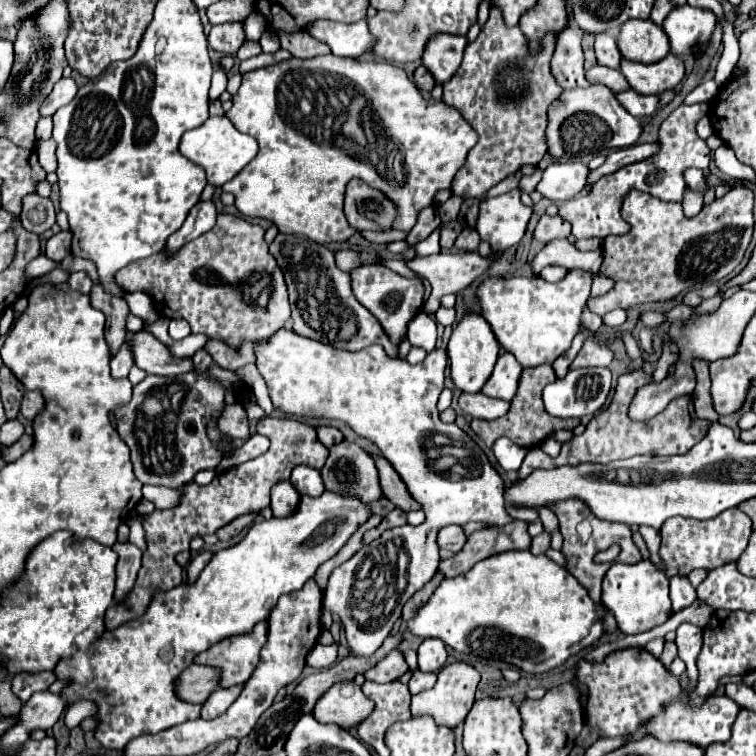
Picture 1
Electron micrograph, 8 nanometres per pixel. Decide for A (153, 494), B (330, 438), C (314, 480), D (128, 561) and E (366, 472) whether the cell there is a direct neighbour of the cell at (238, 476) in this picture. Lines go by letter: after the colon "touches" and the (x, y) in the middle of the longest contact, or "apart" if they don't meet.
A: touches (173, 505)
B: touches (320, 440)
C: touches (303, 464)
D: touches (135, 579)
E: touches (326, 460)

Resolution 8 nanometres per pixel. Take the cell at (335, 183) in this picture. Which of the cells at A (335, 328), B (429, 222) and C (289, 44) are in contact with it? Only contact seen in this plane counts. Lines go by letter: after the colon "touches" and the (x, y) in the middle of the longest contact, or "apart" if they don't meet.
A: touches (306, 237)
B: touches (418, 214)
C: touches (310, 57)

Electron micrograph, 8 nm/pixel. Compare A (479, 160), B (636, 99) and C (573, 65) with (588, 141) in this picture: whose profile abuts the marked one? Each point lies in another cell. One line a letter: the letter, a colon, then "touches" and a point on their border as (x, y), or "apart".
A: touches (547, 121)
B: touches (625, 109)
C: touches (576, 86)

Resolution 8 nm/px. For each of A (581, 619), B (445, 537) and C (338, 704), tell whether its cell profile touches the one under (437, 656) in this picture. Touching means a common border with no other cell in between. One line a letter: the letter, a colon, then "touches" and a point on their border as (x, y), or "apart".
A: touches (438, 639)
B: apart
C: apart

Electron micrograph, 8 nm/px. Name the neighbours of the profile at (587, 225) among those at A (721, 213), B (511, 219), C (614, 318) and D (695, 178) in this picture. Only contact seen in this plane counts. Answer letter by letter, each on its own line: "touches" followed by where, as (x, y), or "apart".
A: touches (626, 220)
B: apart
C: apart
D: touches (685, 177)

